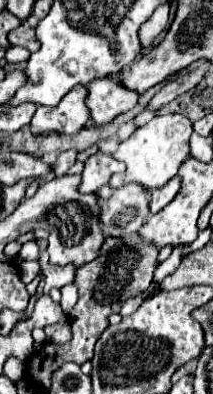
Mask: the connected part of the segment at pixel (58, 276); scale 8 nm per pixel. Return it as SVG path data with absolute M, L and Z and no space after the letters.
M43 263L43 269L45 269L45 273L47 273L45 293L49 293L53 287L63 287L63 285L71 283L73 277L75 277L75 269L69 269L69 265L57 267L57 265L47 265L47 263Z

